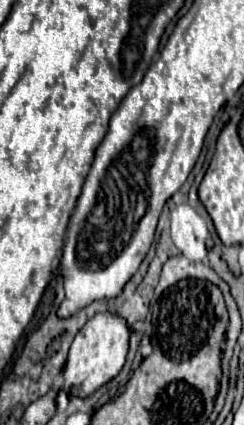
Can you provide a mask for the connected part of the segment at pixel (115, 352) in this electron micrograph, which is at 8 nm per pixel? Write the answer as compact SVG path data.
M105 311L105 313L97 313L95 317L91 317L85 323L85 327L77 333L69 349L69 357L67 357L65 373L63 373L65 375L63 389L69 391L71 395L87 397L93 391L97 391L101 385L105 385L107 381L117 377L127 359L129 337L131 337L131 327L121 315Z

